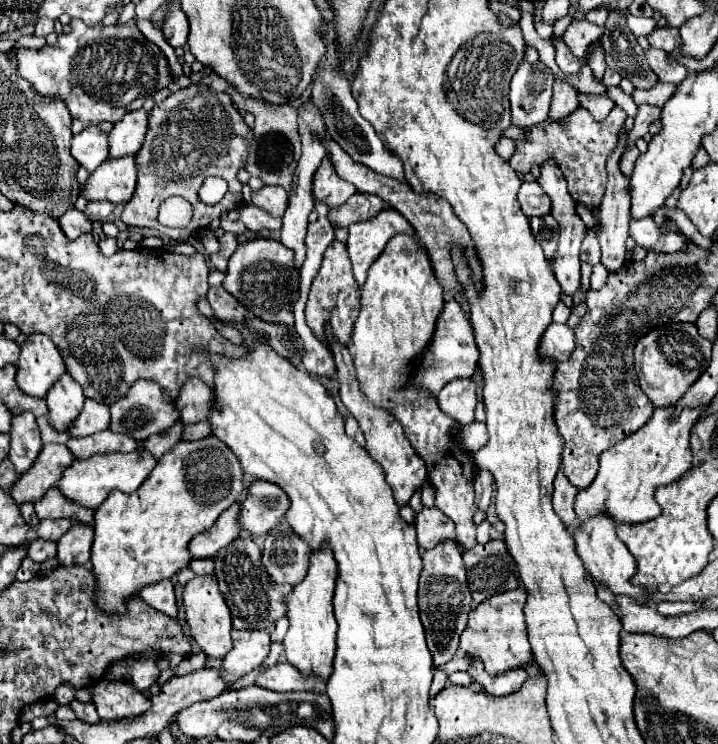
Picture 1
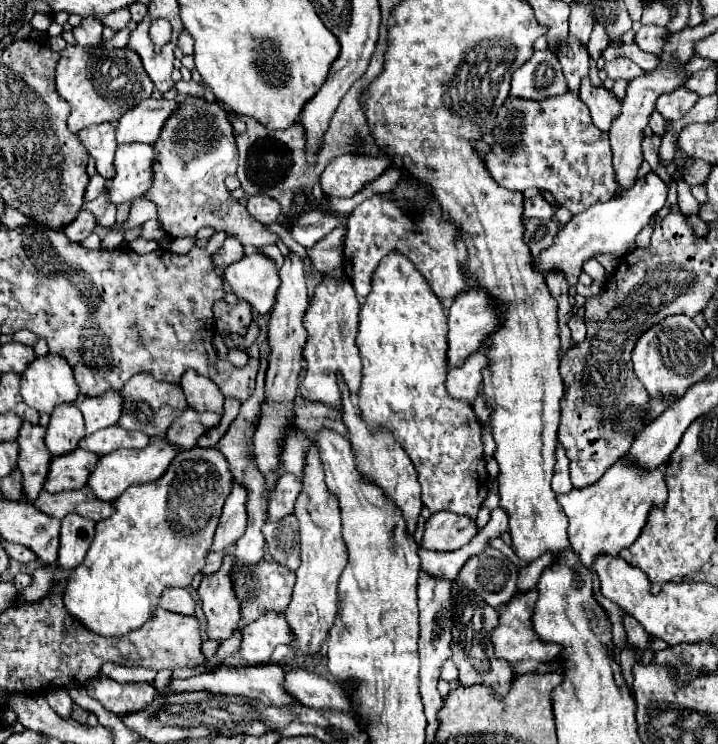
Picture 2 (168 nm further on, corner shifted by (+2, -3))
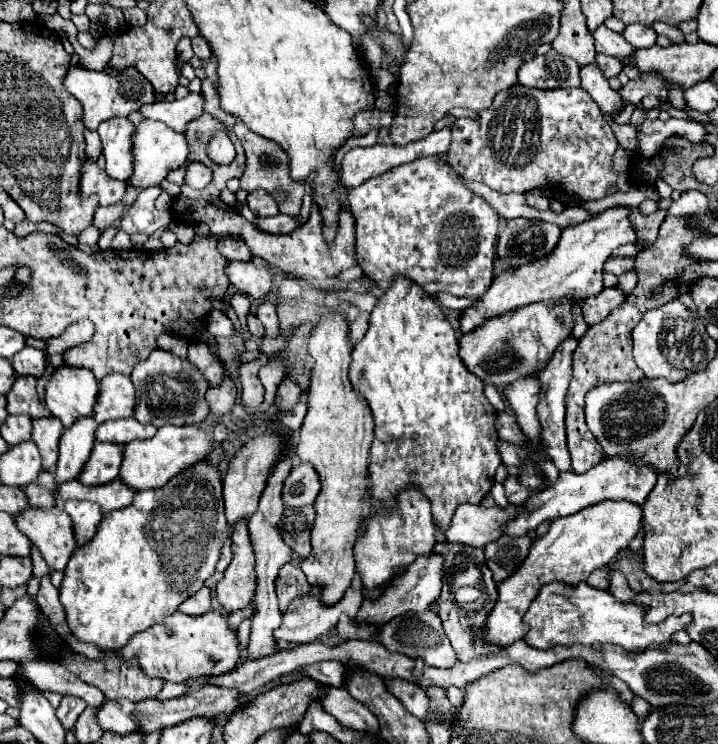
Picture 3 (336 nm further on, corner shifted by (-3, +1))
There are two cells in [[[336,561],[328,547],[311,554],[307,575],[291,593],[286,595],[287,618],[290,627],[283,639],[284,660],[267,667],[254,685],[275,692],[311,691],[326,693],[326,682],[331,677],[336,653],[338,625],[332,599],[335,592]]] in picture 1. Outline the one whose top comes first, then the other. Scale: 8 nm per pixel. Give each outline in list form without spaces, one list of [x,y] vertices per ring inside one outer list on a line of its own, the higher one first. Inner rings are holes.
[[[322,547],[318,553],[311,554],[307,575],[291,593],[286,595],[287,618],[290,627],[283,639],[284,660],[304,677],[318,677],[327,682],[331,677],[336,653],[338,625],[333,610],[332,599],[335,592],[336,561],[328,547]]]
[[[280,661],[267,667],[256,679],[254,685],[275,692],[311,691],[326,693],[326,682],[318,677],[304,677],[294,665]]]

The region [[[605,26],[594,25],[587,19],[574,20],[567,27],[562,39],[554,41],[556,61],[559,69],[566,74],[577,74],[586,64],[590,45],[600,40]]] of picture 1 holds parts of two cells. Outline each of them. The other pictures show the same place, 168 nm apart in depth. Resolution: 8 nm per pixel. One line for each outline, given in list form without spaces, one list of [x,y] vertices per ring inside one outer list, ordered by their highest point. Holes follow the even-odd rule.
[[[584,18],[572,21],[561,40],[566,42],[572,55],[577,58],[586,58],[589,55],[590,45],[600,40],[603,32],[605,32],[605,26],[594,25]]]
[[[561,39],[554,41],[556,50],[556,61],[559,69],[566,74],[577,74],[581,68],[586,64],[586,58],[577,58],[571,54],[566,42]]]

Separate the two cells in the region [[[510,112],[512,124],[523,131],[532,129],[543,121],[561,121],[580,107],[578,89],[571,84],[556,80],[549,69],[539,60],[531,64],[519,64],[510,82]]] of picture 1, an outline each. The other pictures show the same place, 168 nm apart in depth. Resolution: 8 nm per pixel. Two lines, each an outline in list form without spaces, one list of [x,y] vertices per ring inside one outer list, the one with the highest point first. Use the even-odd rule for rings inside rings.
[[[539,60],[531,64],[523,61],[519,64],[510,82],[510,112],[512,124],[523,131],[532,129],[539,123],[548,120],[550,103],[552,101],[552,85],[556,79],[549,69]]]
[[[556,80],[552,85],[548,121],[561,121],[580,107],[578,89],[571,84]]]

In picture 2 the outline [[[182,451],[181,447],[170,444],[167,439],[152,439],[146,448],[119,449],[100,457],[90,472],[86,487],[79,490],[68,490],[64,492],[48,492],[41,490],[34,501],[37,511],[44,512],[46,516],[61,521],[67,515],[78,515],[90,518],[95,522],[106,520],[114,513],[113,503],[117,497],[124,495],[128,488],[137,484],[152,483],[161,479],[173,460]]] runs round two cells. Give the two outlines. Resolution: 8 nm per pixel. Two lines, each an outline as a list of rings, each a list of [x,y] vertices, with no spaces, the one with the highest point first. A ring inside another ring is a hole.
[[[166,438],[152,439],[146,448],[116,450],[100,457],[100,460],[94,465],[93,472],[90,472],[86,487],[93,491],[97,499],[112,502],[117,497],[124,495],[124,492],[128,491],[130,487],[161,479],[181,451],[181,447],[170,444]]]
[[[88,487],[54,493],[41,490],[34,505],[37,511],[59,521],[67,515],[78,515],[99,522],[114,513],[113,503],[97,499]]]

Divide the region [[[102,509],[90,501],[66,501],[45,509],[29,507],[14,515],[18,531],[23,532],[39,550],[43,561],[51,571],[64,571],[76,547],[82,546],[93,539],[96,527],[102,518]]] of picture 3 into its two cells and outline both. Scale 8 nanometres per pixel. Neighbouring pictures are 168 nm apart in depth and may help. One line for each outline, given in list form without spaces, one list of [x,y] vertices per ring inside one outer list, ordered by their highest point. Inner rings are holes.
[[[66,501],[64,511],[72,519],[72,528],[77,547],[93,539],[96,527],[102,518],[102,509],[90,501]]]
[[[55,504],[54,507],[45,509],[29,507],[14,515],[14,520],[18,531],[23,532],[32,543],[32,547],[39,550],[43,561],[51,571],[64,571],[74,550],[76,550],[76,540],[72,528],[72,519],[64,511],[62,504]]]

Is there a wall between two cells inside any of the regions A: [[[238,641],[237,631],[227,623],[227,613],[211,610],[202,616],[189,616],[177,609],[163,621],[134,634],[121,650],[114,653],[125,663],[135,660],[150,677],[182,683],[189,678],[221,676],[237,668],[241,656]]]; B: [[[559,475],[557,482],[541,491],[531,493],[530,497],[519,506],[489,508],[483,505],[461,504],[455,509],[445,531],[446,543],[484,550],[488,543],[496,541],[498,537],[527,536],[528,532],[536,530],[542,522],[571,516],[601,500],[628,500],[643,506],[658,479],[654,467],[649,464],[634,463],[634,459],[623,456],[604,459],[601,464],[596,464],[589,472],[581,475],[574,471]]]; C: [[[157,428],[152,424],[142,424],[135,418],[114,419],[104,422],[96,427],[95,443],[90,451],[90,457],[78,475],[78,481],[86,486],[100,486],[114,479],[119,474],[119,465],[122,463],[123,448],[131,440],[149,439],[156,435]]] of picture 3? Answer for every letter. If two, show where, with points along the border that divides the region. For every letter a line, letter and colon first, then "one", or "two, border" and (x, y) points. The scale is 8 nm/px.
A: one
B: two, border (517, 506), (514, 514), (500, 527), (501, 536)
C: two, border (95, 442), (110, 443), (124, 444)

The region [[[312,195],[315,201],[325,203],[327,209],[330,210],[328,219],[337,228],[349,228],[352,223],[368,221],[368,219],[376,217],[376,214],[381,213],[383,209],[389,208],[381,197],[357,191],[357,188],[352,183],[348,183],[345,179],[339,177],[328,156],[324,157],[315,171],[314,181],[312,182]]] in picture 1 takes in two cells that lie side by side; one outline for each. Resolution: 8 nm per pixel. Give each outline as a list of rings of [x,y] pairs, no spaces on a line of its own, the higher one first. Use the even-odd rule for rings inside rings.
[[[324,157],[316,169],[312,182],[312,195],[314,200],[325,203],[327,209],[333,210],[344,205],[350,197],[354,196],[357,188],[348,183],[335,172],[330,157]]]
[[[356,191],[344,205],[330,210],[328,219],[337,228],[349,228],[352,223],[368,221],[388,208],[388,204],[381,197]]]

